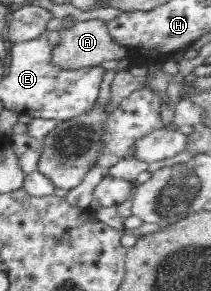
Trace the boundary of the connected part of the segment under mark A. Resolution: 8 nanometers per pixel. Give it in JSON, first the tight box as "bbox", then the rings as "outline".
{"bbox":[50,20,129,70],"outline":[[[102,20],[79,21],[60,32],[61,39],[53,47],[50,62],[62,70],[102,66],[105,61],[120,61],[129,57],[128,48],[116,43],[116,40],[112,38],[108,24]]]}

